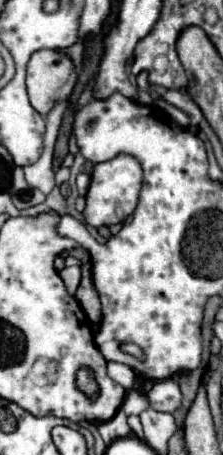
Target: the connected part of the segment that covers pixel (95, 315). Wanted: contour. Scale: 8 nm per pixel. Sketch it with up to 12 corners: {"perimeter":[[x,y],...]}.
{"perimeter":[[89,264],[75,298],[91,322],[101,320],[101,302],[93,290]]}

